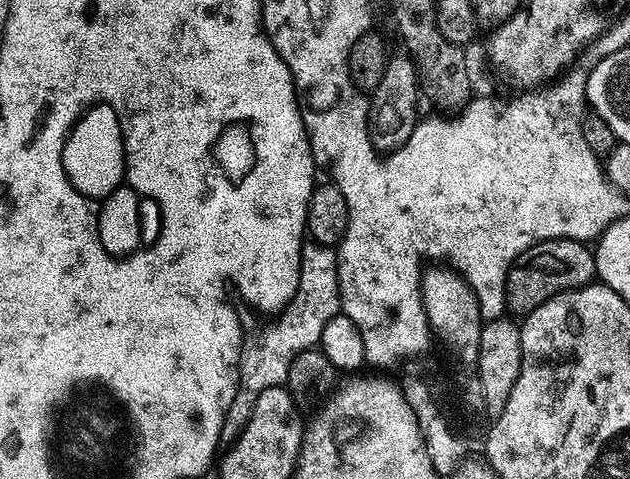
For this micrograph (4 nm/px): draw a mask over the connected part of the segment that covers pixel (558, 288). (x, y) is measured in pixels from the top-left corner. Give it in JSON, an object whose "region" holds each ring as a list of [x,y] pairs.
{"region":[[[560,238],[549,243],[548,248],[539,249],[534,253],[511,266],[506,277],[506,305],[511,315],[531,314],[533,310],[540,308],[540,304],[544,304],[544,300],[552,300],[552,296],[560,292],[578,290],[595,281],[594,251],[585,242]]]}

